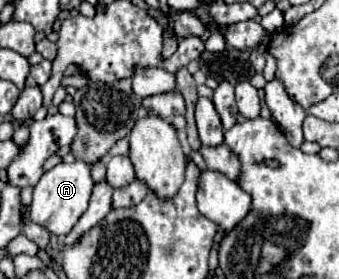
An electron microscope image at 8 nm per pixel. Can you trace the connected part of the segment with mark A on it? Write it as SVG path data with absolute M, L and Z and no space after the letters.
M75 160L71 164L59 162L51 170L47 170L39 184L33 188L33 202L31 202L31 222L47 228L51 234L57 234L63 238L79 220L79 216L87 210L87 202L93 190L91 170L81 160Z

